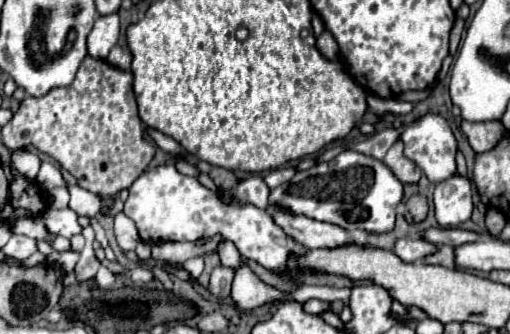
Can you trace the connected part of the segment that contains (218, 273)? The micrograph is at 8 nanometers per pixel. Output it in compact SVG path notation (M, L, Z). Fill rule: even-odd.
M218 265L214 271L212 271L212 277L210 277L210 285L208 285L208 291L220 299L228 297L230 295L230 287L232 287L232 279L234 279L234 269L232 267L224 267L224 265Z

